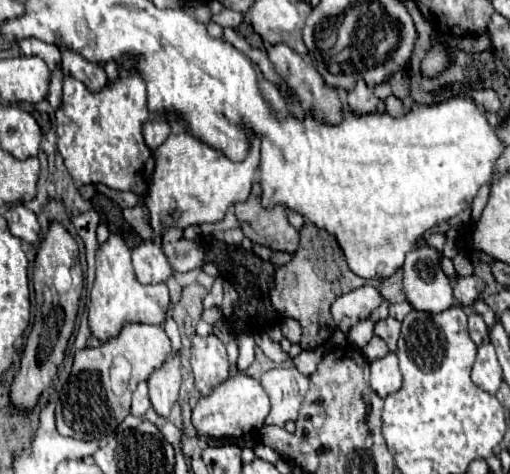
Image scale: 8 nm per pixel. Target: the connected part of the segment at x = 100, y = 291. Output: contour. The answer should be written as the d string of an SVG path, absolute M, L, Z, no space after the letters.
M111 234L97 250L97 272L89 302L89 328L101 342L119 334L127 322L163 322L169 306L165 284L141 284L131 266L131 250L119 234Z

